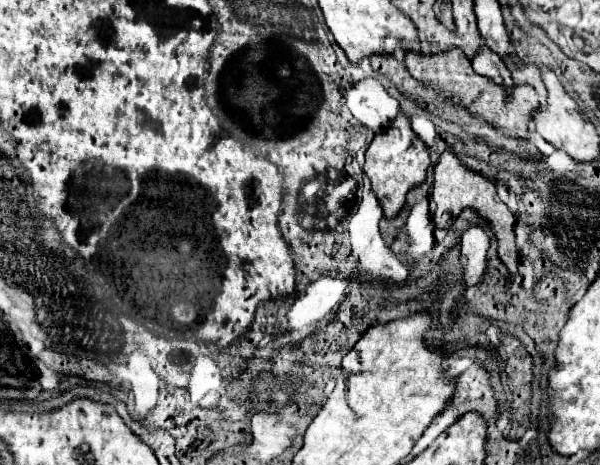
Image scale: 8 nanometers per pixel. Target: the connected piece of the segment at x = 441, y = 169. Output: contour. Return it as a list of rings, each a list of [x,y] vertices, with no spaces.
[[[447,148],[439,156],[439,162],[435,164],[435,178],[433,178],[431,200],[433,200],[433,222],[435,222],[437,228],[447,228],[447,224],[453,218],[457,218],[463,208],[475,208],[491,224],[491,230],[497,236],[499,258],[505,262],[505,266],[509,268],[511,274],[517,272],[519,250],[517,250],[515,234],[513,234],[513,226],[515,226],[513,212],[507,208],[507,204],[501,202],[495,182],[491,178],[483,176],[481,172],[475,172],[475,170],[467,168],[465,164],[461,164],[461,160],[455,156],[455,152],[451,148]]]

